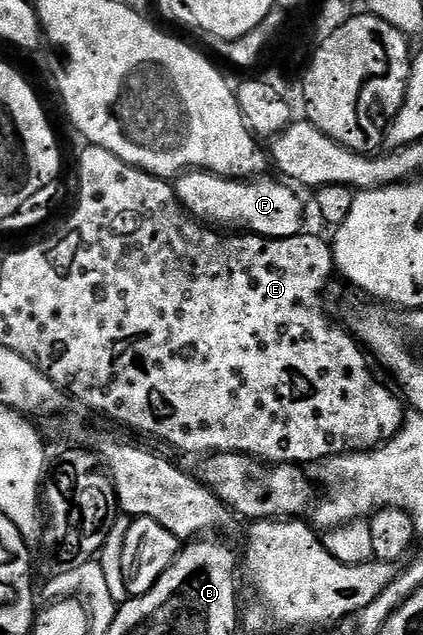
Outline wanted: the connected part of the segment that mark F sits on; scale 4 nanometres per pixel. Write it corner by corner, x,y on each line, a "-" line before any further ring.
194,170
176,177
175,187
177,199
198,222
220,226
225,230
240,230
254,236
268,236
274,240
298,235
302,231
301,223
305,220
305,208
300,198
288,188
288,183
269,179
230,178
216,176
214,172

